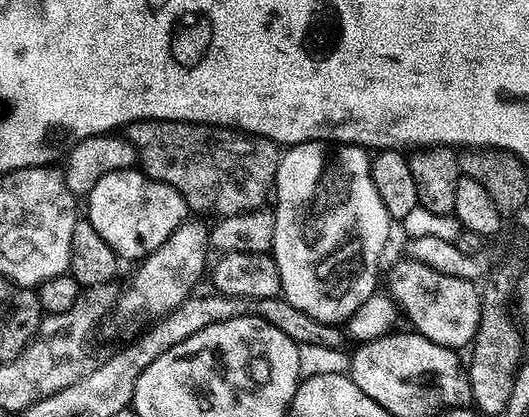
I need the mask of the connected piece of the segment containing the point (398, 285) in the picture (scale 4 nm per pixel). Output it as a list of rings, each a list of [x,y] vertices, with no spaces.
[[[410,258],[402,259],[403,260],[397,261],[391,268],[391,288],[389,288],[389,295],[395,300],[396,304],[398,304],[399,310],[406,316],[406,318],[408,316],[408,318],[411,319],[410,327],[425,338],[429,339],[429,341],[439,343],[443,347],[452,348],[454,350],[462,350],[461,348],[463,347],[463,349],[466,349],[468,345],[474,341],[477,330],[479,329],[479,323],[481,322],[481,306],[483,305],[483,298],[480,289],[475,289],[475,286],[477,286],[476,281],[466,280],[465,278],[453,278],[449,274],[441,274],[437,270],[433,270],[424,264],[419,264],[417,261]]]

